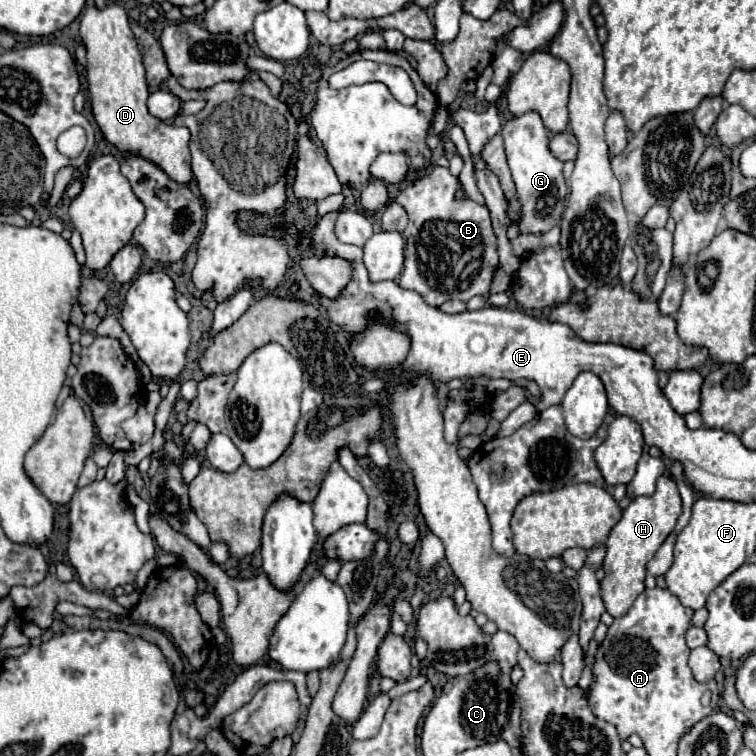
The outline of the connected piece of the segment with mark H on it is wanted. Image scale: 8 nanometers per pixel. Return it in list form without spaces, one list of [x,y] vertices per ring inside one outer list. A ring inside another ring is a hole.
[[[662,474],[656,482],[654,496],[634,498],[630,506],[624,510],[620,522],[612,528],[606,540],[608,552],[602,564],[602,568],[606,570],[606,578],[600,582],[600,588],[602,588],[606,610],[614,618],[624,616],[632,608],[634,600],[644,592],[646,564],[662,546],[662,542],[668,538],[668,534],[674,530],[674,524],[680,514],[682,514],[682,498],[680,498],[678,486],[674,478]]]

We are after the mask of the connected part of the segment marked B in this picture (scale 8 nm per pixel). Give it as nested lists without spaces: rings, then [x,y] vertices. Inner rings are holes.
[[[434,166],[424,178],[406,186],[398,192],[396,200],[408,212],[408,226],[402,232],[406,238],[404,250],[404,270],[400,274],[398,284],[406,290],[418,292],[426,304],[442,306],[448,300],[468,302],[476,294],[488,294],[492,276],[498,268],[498,252],[496,252],[496,236],[492,232],[488,208],[474,202],[470,196],[456,198],[456,192],[462,188],[458,176],[450,172],[450,168]]]

